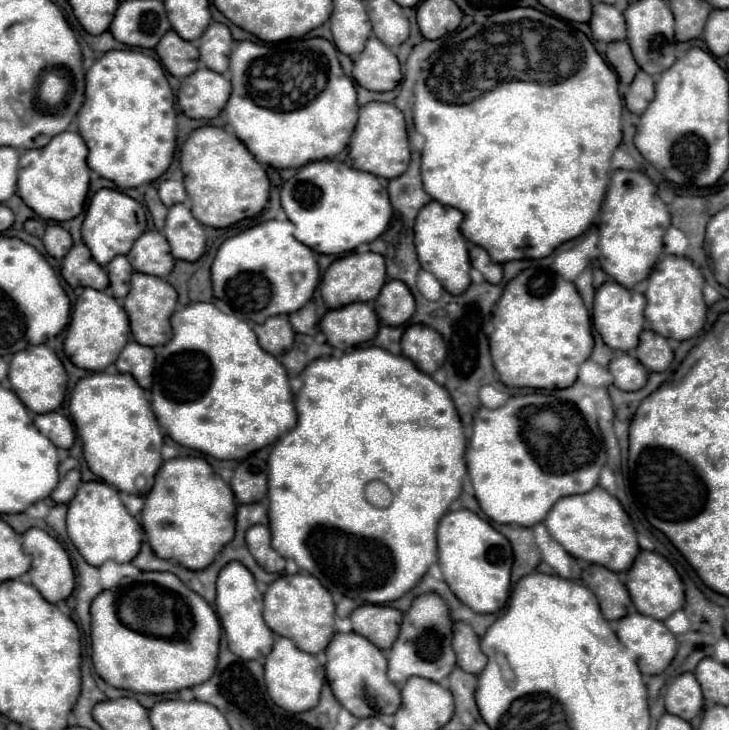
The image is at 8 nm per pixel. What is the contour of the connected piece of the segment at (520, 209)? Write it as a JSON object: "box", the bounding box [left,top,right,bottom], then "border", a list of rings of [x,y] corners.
{"box":[413,8,623,264],"border":[[[517,8],[497,12],[489,18],[489,26],[479,28],[473,36],[463,40],[455,36],[437,52],[433,52],[415,82],[415,106],[413,106],[415,128],[419,134],[425,136],[425,146],[421,152],[421,160],[423,160],[421,178],[425,192],[433,200],[461,210],[465,214],[465,220],[461,224],[461,234],[473,244],[485,248],[491,260],[499,264],[521,258],[545,258],[559,244],[569,242],[587,230],[587,226],[599,214],[605,196],[611,156],[621,142],[621,110],[623,110],[617,74],[613,72],[613,68],[609,68],[609,64],[603,60],[603,56],[595,50],[591,40],[581,30],[573,28],[563,18],[539,12],[535,8],[529,8],[529,18],[513,20],[513,12],[517,12]]]}

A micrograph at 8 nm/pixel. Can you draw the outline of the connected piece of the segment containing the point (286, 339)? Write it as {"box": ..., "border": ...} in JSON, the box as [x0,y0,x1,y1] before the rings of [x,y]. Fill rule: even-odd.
{"box":[253,316,295,356],"border":[[[271,316],[269,320],[265,320],[265,324],[253,324],[253,330],[259,338],[261,348],[265,348],[273,356],[287,352],[295,340],[295,332],[287,316]]]}

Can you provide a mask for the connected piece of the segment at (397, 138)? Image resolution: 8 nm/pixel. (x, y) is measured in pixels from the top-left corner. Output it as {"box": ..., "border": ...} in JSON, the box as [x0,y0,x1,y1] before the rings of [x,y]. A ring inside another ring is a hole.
{"box":[349,102,411,178],"border":[[[369,102],[359,110],[359,122],[349,142],[349,156],[353,160],[353,168],[371,172],[381,178],[397,178],[409,166],[411,152],[407,140],[407,126],[403,112],[389,102]]]}

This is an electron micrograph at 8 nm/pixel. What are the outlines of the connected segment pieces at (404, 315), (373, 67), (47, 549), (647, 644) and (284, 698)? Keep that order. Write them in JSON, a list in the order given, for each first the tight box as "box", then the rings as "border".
[{"box":[375,280,415,326],"border":[[[387,280],[375,300],[377,316],[389,326],[405,324],[415,312],[415,298],[405,282]]]},{"box":[353,36,403,92],"border":[[[371,36],[365,44],[365,50],[355,60],[353,78],[367,90],[387,92],[401,82],[403,74],[397,56],[389,48],[385,48],[381,40]]]},{"box":[23,528,75,604],"border":[[[29,528],[23,534],[23,550],[33,560],[29,576],[41,596],[51,604],[69,598],[75,588],[75,576],[63,546],[45,530]]]},{"box":[617,614,677,674],"border":[[[629,614],[617,624],[617,638],[625,648],[637,656],[643,674],[661,674],[677,652],[677,640],[661,620]]]},{"box":[265,638,325,712],"border":[[[277,638],[273,650],[265,658],[265,684],[271,700],[287,712],[307,712],[317,706],[321,686],[325,682],[325,668],[313,654],[301,652],[289,638]]]}]

